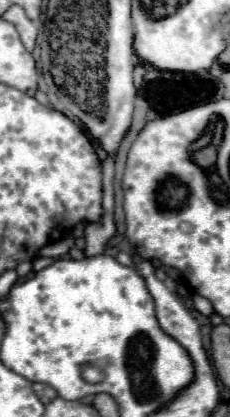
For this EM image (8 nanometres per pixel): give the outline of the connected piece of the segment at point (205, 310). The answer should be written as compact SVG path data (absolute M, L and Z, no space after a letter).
M197 294L192 296L191 301L194 309L206 317L209 317L214 312L212 304Z

